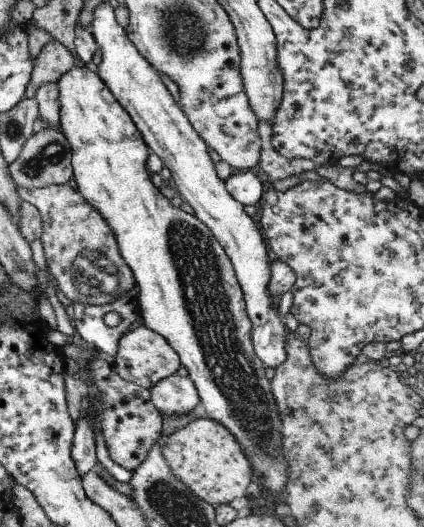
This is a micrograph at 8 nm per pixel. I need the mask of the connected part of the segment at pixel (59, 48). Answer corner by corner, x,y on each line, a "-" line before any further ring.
54,39
44,45
41,52
35,60
33,60
33,69
31,72
31,81
36,88
57,83
66,72
72,70
79,65
76,55
62,42

